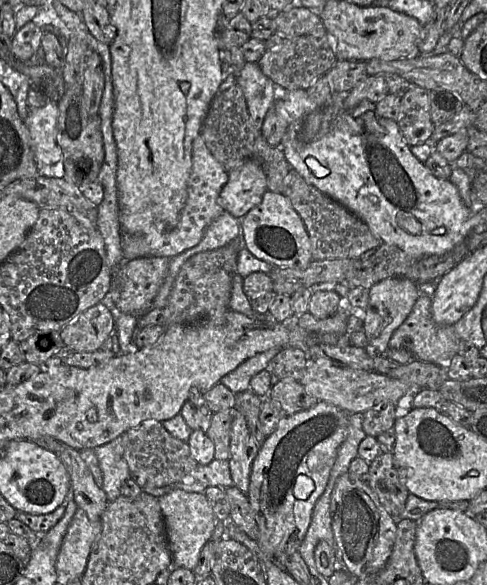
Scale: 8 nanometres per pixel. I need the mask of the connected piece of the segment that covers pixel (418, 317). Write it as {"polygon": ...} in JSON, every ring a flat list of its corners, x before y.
{"polygon":[[420,292,412,311,403,323,393,332,388,348,407,350,414,359,434,363,445,370,451,359,460,353,462,340,455,325,441,325,433,320,430,292]]}

